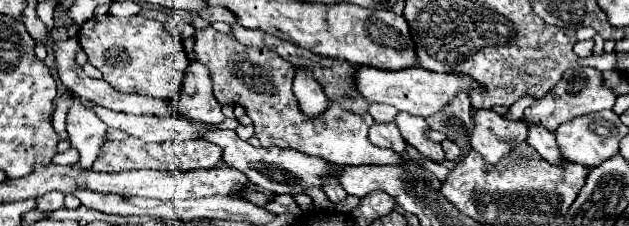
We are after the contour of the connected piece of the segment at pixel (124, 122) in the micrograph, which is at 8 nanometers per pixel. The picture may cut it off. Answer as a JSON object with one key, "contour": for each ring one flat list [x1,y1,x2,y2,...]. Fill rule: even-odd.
{"contour":[[75,97,83,107,95,111,101,121,105,121,113,129,127,131,133,137,141,137,145,141,187,141,199,137,199,125,191,125,185,117,169,115,169,117,153,117,153,115,127,115,117,111,107,111,107,107,99,107,87,99]]}

